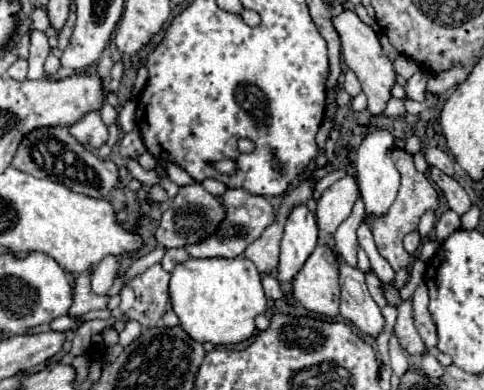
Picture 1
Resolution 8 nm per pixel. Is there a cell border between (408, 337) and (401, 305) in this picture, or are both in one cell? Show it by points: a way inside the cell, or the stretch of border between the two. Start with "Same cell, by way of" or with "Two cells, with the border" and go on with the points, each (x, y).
Same cell, by way of (401, 323)

